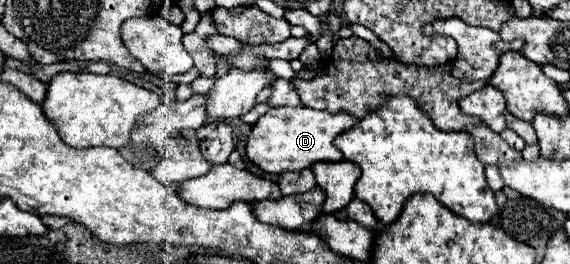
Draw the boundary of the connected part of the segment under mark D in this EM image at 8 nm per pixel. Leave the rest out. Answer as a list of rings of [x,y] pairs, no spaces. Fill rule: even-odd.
[[[307,106],[271,108],[255,122],[247,138],[247,156],[263,172],[271,174],[303,170],[313,166],[315,162],[339,162],[343,154],[333,146],[333,140],[357,122],[359,118],[351,116],[349,112],[331,114],[323,110],[311,110]]]

